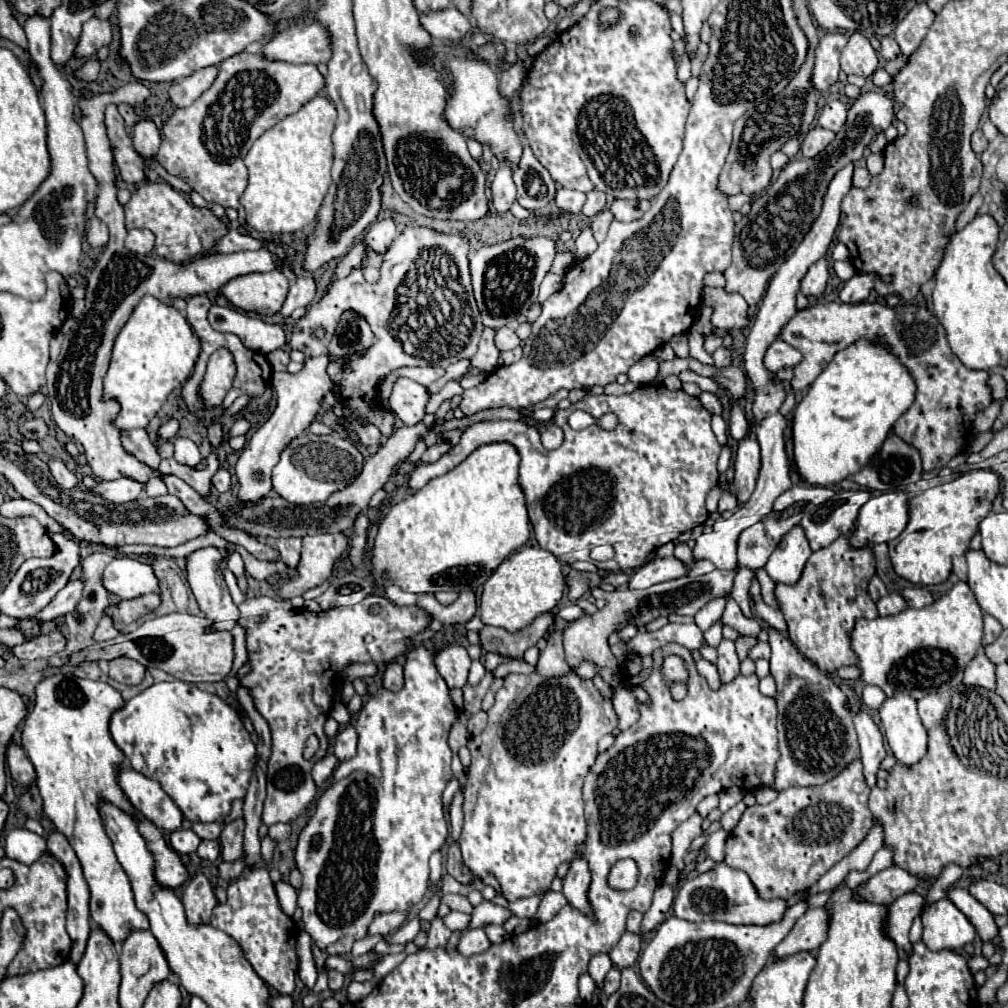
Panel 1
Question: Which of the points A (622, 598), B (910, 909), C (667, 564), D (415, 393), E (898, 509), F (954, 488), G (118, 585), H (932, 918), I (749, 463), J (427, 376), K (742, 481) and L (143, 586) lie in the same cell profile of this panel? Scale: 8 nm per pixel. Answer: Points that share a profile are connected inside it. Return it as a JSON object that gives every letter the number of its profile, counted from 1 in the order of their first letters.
{"A":1,"B":2,"C":3,"D":4,"E":5,"F":6,"G":7,"H":8,"I":9,"J":10,"K":9,"L":7}

